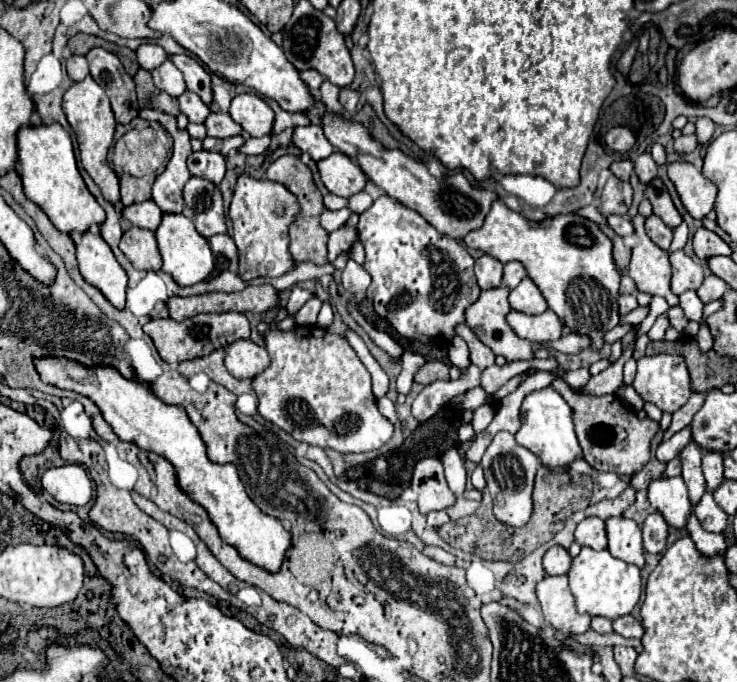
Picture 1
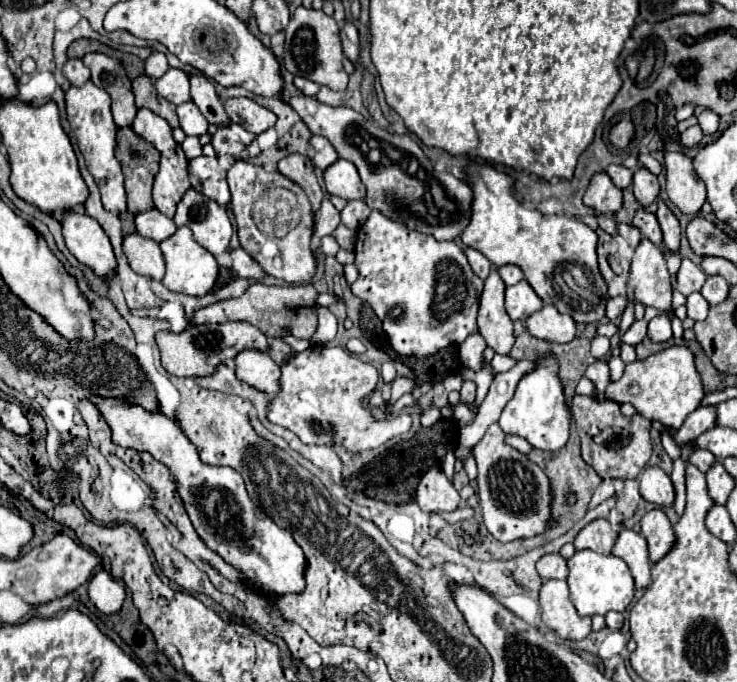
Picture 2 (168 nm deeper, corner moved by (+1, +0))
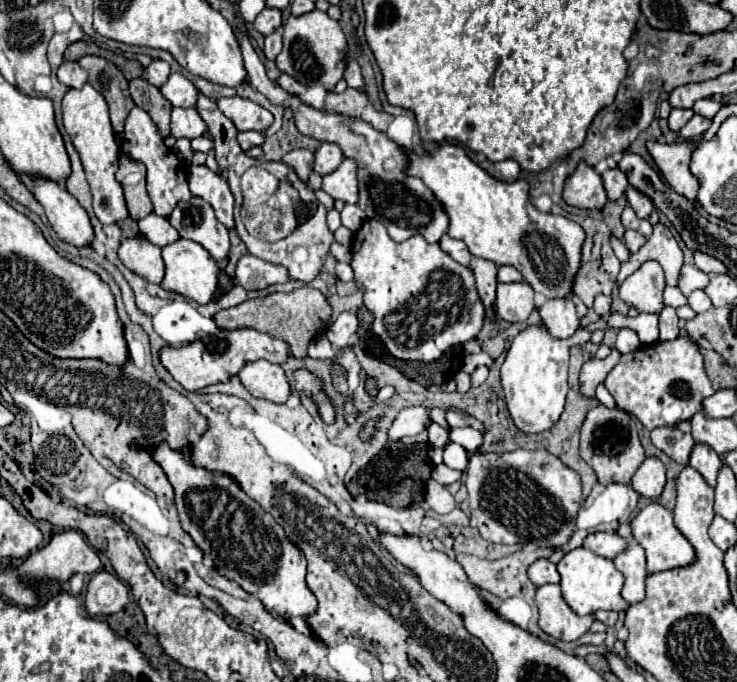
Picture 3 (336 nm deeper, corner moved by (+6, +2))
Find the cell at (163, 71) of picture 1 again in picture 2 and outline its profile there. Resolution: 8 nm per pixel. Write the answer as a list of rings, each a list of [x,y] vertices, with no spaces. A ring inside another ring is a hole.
[[[169,68],[167,74],[155,82],[155,88],[157,88],[159,96],[167,98],[169,102],[173,102],[177,106],[191,100],[191,94],[189,94],[189,76],[183,70]]]

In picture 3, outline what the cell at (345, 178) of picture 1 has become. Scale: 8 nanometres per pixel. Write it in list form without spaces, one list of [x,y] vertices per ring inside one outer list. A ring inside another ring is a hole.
[[[344,160],[334,172],[324,176],[322,190],[332,198],[338,198],[346,204],[358,202],[358,180],[356,180],[356,164],[354,160]]]

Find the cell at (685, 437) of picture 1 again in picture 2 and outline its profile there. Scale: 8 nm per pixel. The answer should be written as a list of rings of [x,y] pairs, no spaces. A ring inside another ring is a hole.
[[[699,406],[695,412],[691,412],[687,416],[687,420],[683,422],[683,426],[677,430],[675,442],[689,442],[695,440],[699,434],[703,434],[705,430],[713,428],[715,422],[715,406]]]

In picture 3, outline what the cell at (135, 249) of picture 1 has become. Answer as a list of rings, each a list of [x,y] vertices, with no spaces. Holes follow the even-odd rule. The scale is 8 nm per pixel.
[[[126,238],[118,248],[118,258],[126,268],[152,284],[160,284],[164,278],[160,248],[150,244],[146,238]]]

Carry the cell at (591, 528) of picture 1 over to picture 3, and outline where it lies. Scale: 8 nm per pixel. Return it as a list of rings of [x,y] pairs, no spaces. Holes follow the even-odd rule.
[[[594,532],[588,534],[584,538],[584,548],[604,556],[604,558],[614,558],[618,552],[622,552],[622,548],[626,548],[626,540],[622,536],[618,536],[616,532]]]

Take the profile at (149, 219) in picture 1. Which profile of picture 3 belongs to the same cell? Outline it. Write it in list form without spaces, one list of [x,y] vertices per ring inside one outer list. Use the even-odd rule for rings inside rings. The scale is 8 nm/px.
[[[150,212],[150,214],[144,216],[144,218],[140,218],[140,220],[138,220],[138,228],[140,228],[140,232],[144,234],[146,240],[150,240],[152,244],[156,244],[156,246],[160,246],[160,248],[180,238],[178,232],[176,232],[176,230],[172,228],[172,224],[168,222],[168,218],[162,218],[162,216],[154,214],[154,212]]]

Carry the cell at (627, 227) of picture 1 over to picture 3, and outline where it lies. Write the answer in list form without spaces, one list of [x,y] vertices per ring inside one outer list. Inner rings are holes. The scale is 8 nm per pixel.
[[[626,230],[624,234],[624,244],[630,252],[638,252],[638,248],[646,242],[646,238],[640,234],[640,232],[634,232],[634,230]]]

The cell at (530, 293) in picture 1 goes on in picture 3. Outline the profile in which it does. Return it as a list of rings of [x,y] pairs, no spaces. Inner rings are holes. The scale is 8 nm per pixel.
[[[526,282],[498,284],[496,312],[502,320],[524,322],[534,308],[534,290]]]

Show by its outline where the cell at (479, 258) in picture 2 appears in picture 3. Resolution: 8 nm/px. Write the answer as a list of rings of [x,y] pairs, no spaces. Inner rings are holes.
[[[442,236],[440,244],[442,244],[442,250],[446,250],[456,262],[460,262],[460,264],[466,266],[466,268],[470,266],[472,254],[470,254],[468,246],[466,246],[462,240],[454,240],[454,238],[450,238],[450,236]]]

